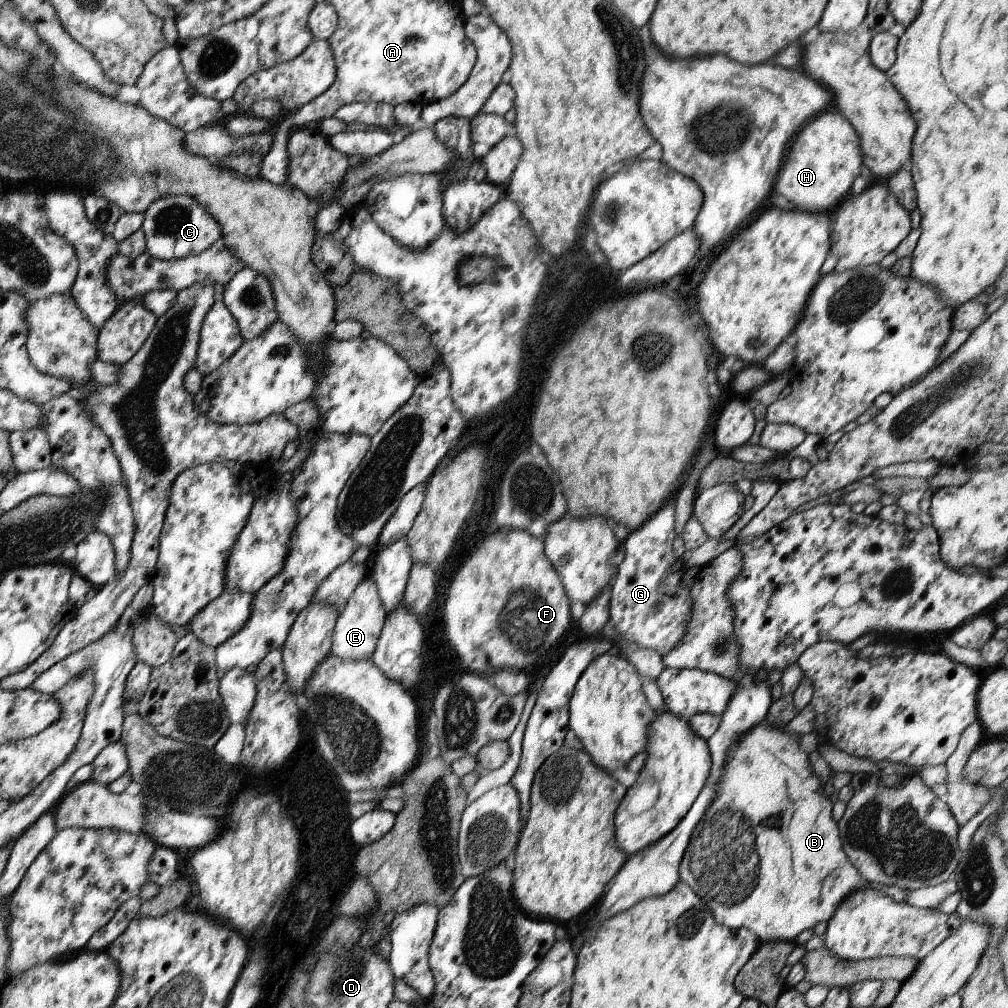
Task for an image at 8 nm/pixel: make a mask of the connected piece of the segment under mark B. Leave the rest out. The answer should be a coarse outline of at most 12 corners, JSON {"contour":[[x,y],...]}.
{"contour":[[800,733],[738,739],[679,866],[792,941],[860,887]]}

